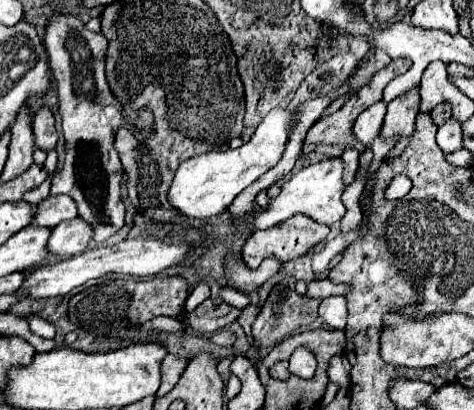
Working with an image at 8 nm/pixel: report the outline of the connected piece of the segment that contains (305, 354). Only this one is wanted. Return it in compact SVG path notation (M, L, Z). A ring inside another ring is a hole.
M301 346L289 358L289 372L299 378L313 378L317 370L317 356L313 350Z

